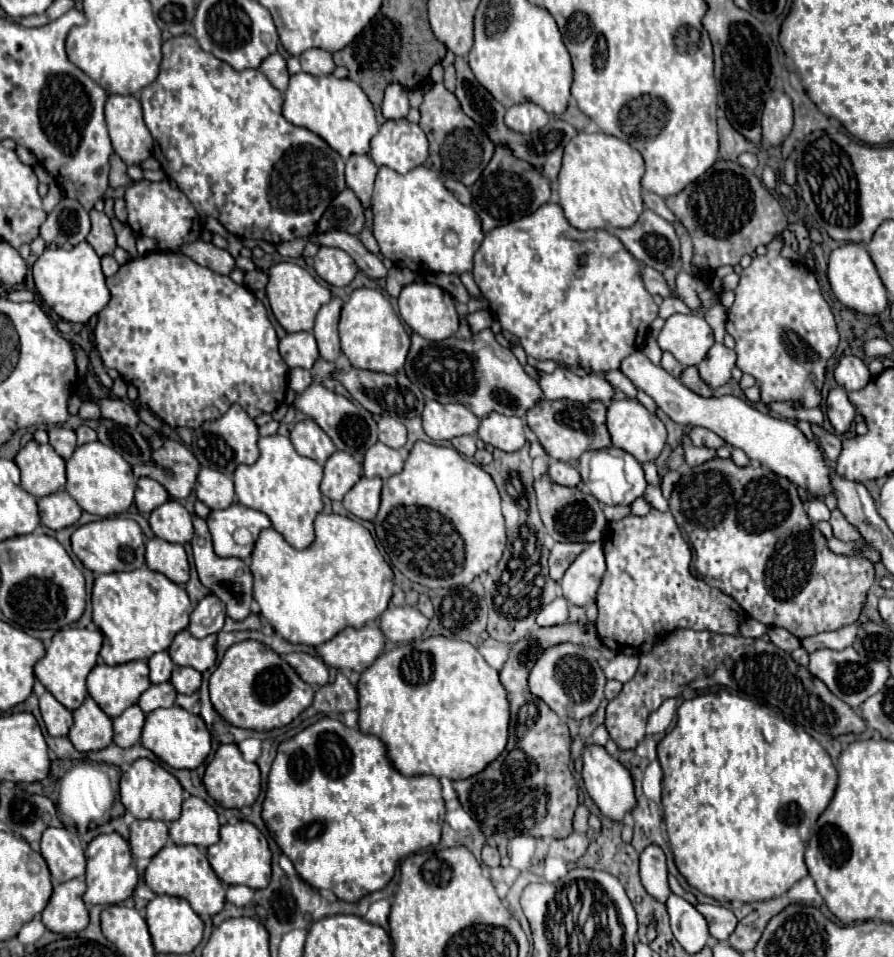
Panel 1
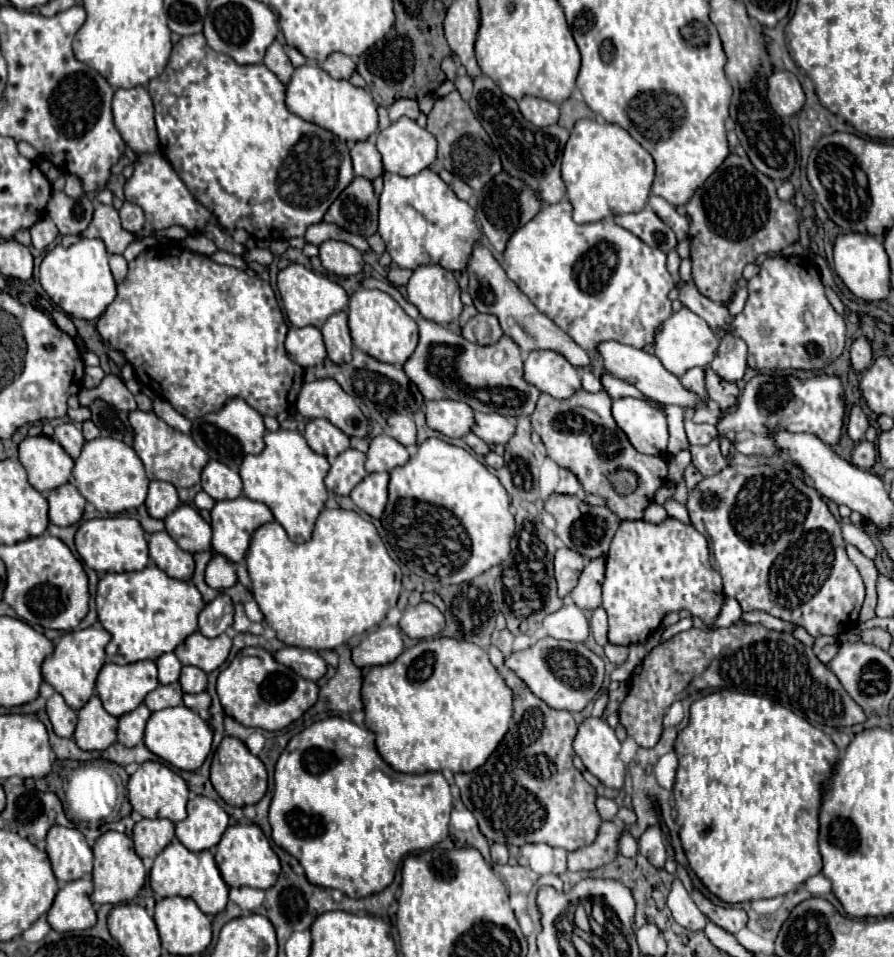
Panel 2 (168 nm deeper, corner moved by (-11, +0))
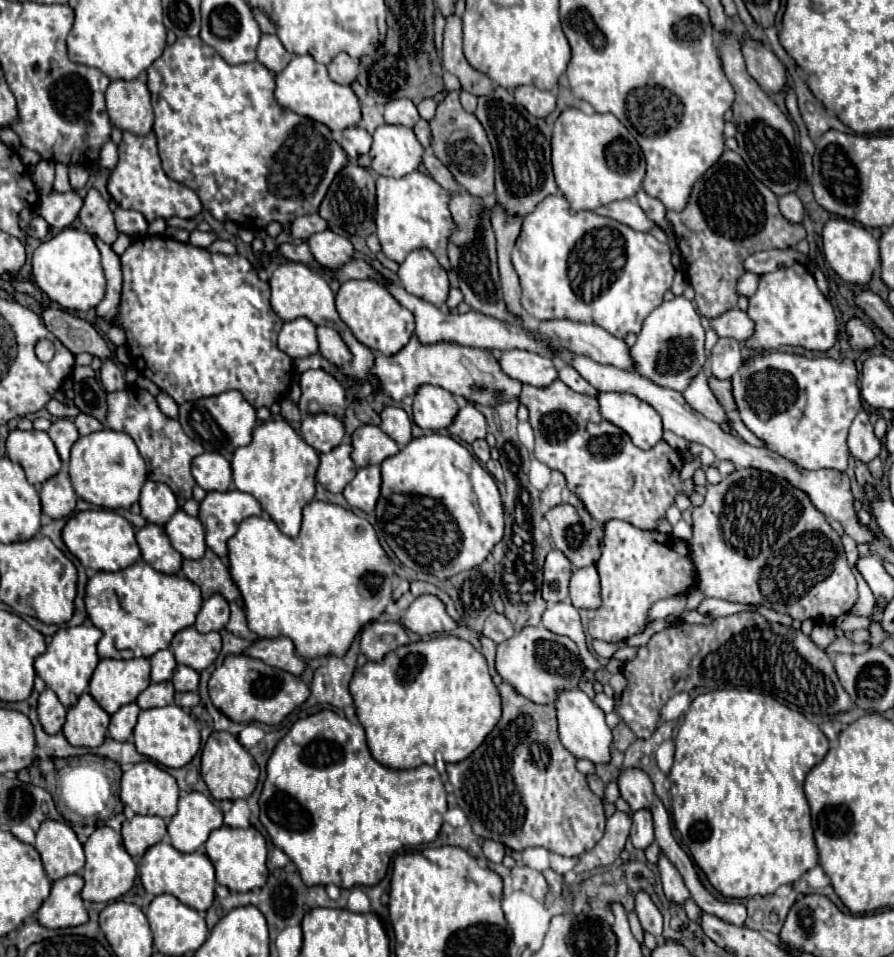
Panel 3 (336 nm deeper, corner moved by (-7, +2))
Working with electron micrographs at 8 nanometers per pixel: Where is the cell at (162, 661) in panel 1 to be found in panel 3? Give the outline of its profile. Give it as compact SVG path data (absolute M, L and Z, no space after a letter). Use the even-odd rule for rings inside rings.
M158 650L154 656L150 656L150 664L152 664L152 682L170 680L176 668L176 660L170 650Z

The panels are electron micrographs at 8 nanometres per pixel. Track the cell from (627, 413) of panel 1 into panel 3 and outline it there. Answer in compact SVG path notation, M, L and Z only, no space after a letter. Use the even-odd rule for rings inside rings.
M598 392L604 420L622 428L638 448L652 448L662 438L662 418L648 404L626 392Z

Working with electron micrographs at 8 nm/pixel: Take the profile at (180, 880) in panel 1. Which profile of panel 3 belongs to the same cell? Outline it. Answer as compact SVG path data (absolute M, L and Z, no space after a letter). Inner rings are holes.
M162 840L146 850L146 854L142 856L138 874L140 874L142 886L146 888L148 894L154 894L154 896L172 894L182 904L186 904L198 912L204 912L210 908L210 904L214 900L214 890L218 886L216 876L214 876L214 866L202 850L184 854L184 852L178 852L168 840Z

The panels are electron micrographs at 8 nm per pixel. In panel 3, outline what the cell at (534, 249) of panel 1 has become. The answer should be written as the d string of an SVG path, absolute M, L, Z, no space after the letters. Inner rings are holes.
M554 194L548 200L542 200L536 210L522 220L522 232L512 252L512 264L522 284L522 308L530 316L538 320L568 318L574 322L606 326L606 332L618 338L624 338L630 332L638 334L646 314L662 304L662 296L672 286L674 278L674 266L670 264L670 246L666 242L658 242L648 232L632 230L626 224L588 210L572 214L570 204L562 194ZM578 252L582 252L582 266L572 260L572 254Z

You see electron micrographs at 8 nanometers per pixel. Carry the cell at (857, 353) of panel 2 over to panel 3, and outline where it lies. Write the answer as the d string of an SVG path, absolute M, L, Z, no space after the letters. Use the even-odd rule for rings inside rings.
M856 316L846 322L846 334L848 334L848 342L854 350L866 350L866 348L874 346L874 342L876 342L872 328L866 326L866 322Z

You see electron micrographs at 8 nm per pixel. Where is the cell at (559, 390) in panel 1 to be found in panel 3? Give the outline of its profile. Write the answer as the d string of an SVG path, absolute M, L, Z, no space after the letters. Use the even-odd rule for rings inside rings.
M526 350L502 352L498 364L502 372L508 374L512 380L520 380L522 384L532 384L538 388L548 386L558 378L558 372L550 358L542 358L540 354Z

